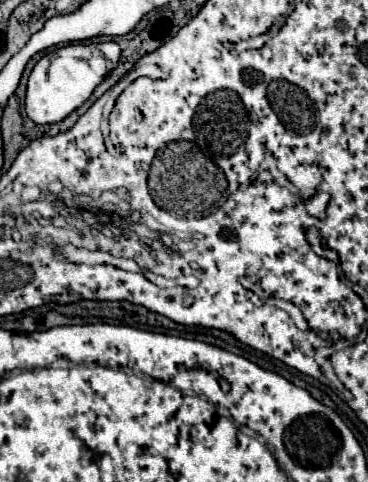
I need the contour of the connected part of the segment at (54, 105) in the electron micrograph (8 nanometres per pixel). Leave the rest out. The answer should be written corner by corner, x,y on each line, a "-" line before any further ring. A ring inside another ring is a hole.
114,40
98,44
68,44
46,54
30,72
26,92
26,114
36,124
54,124
64,120
76,108
80,108
94,88
118,66
120,44

